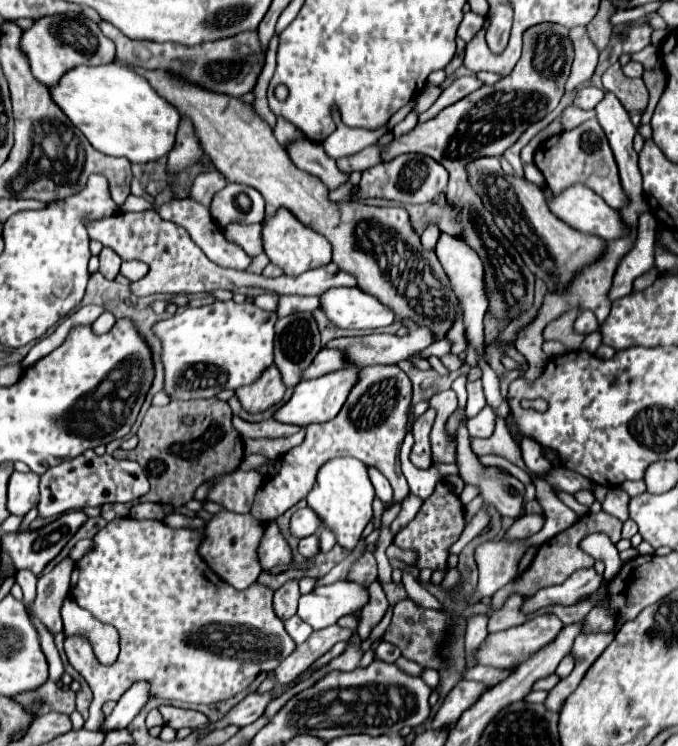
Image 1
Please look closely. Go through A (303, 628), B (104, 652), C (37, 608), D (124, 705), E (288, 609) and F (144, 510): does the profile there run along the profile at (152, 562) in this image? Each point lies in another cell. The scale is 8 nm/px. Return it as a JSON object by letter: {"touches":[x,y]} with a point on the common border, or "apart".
{"A":{"touches":[288,634]},"B":{"touches":[87,638]},"C":{"touches":[70,577]},"D":{"touches":[133,683]},"E":{"touches":[273,608]},"F":{"touches":[145,518]}}

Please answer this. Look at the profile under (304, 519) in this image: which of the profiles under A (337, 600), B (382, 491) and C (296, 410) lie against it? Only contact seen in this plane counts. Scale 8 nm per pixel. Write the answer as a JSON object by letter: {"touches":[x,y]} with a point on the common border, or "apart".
{"A":"apart","B":"apart","C":"apart"}

